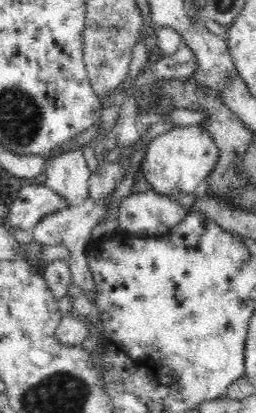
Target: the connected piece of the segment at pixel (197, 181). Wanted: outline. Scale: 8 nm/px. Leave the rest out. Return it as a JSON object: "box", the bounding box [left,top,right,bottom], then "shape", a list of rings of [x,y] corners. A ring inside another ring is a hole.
{"box":[140,123,219,200],"shape":[[[197,123],[172,128],[146,143],[141,151],[144,156],[140,169],[145,181],[154,192],[173,200],[179,200],[180,195],[200,192],[203,181],[209,177],[219,157],[214,139]]]}

